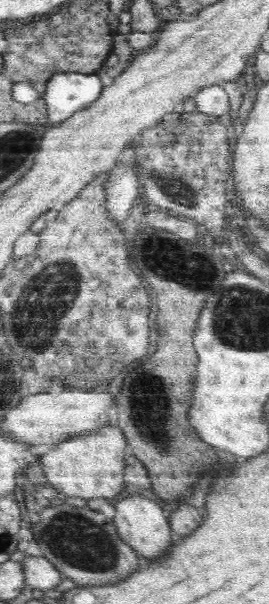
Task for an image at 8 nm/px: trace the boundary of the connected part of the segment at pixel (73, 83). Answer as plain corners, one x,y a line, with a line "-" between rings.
58,72
46,82
45,100
48,125
69,120
75,112
95,103
104,90
100,76
95,73

